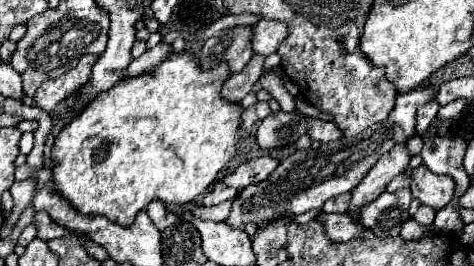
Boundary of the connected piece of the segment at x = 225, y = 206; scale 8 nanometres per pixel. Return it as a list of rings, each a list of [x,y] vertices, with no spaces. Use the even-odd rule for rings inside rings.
[[[233,198],[223,202],[223,204],[217,204],[217,206],[211,206],[211,208],[195,208],[193,214],[203,218],[203,220],[227,220],[229,218],[229,212],[231,212],[231,206],[233,206]]]

